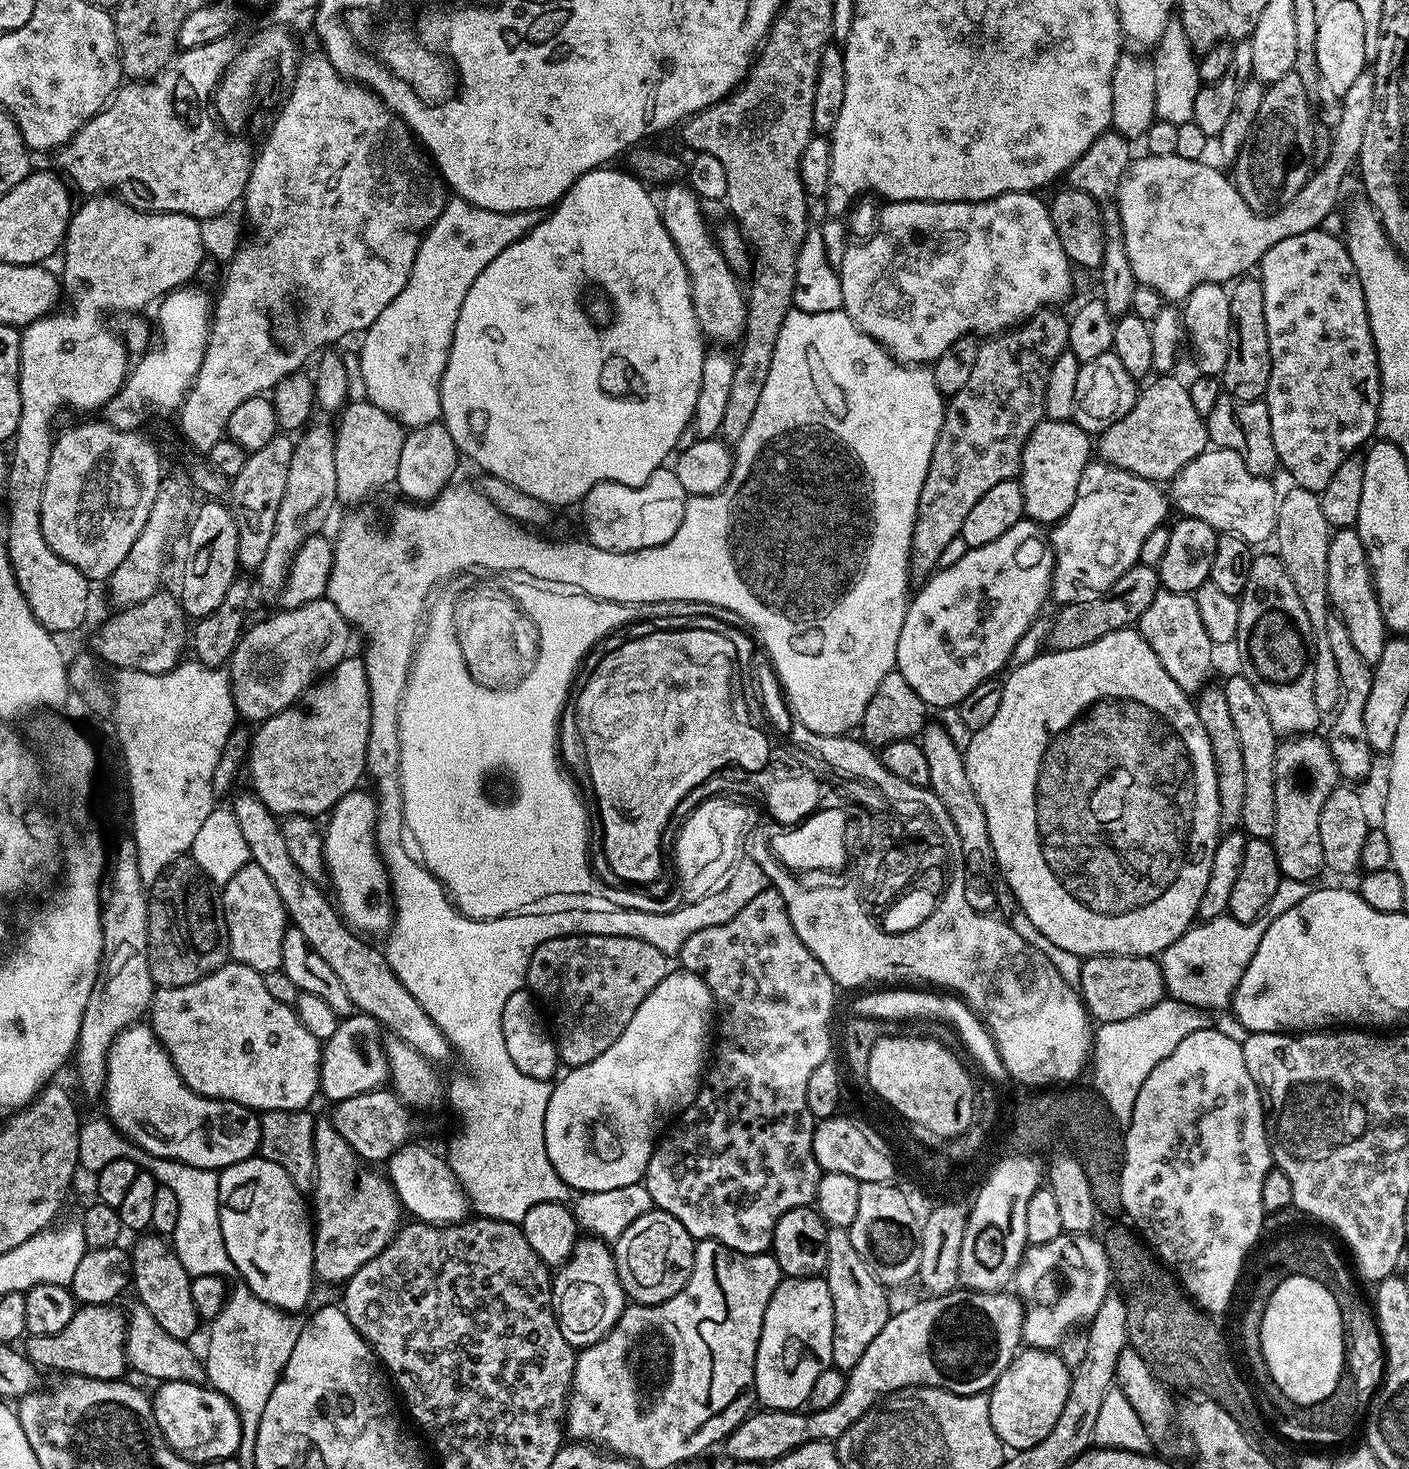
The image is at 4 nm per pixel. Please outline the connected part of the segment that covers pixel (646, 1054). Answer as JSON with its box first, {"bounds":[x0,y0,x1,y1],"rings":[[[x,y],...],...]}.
{"bounds":[544,970,714,1193],"rings":[[[672,970],[650,990],[646,1002],[642,1002],[634,1018],[630,1018],[630,1026],[622,1030],[618,1042],[614,1042],[606,1054],[598,1054],[598,1058],[586,1062],[586,1066],[568,1068],[565,1076],[561,1075],[552,1084],[544,1119],[546,1154],[569,1189],[577,1193],[601,1192],[643,1181],[662,1133],[700,1093],[713,1036],[714,1005],[706,982],[692,972]]]}

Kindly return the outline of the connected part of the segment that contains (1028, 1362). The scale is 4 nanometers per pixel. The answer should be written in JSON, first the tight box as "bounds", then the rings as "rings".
{"bounds":[987,1347,1072,1450],"rings":[[[1025,1347],[987,1393],[990,1422],[1001,1442],[1012,1450],[1038,1446],[1038,1442],[1054,1430],[1054,1422],[1058,1422],[1058,1414],[1062,1414],[1062,1406],[1066,1406],[1071,1385],[1072,1372],[1059,1351]]]}

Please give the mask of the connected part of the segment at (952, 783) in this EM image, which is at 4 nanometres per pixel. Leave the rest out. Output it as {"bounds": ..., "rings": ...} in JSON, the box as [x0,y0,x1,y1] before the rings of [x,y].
{"bounds":[919,722,998,913],"rings":[[[939,722],[927,723],[922,729],[919,738],[919,744],[922,746],[923,754],[926,757],[926,763],[929,764],[930,782],[929,787],[942,799],[942,804],[946,806],[947,813],[950,814],[951,821],[954,822],[954,836],[958,838],[959,855],[964,860],[964,870],[966,879],[966,902],[974,906],[974,910],[979,912],[991,913],[996,904],[996,880],[998,884],[998,869],[996,866],[996,855],[994,846],[990,842],[990,826],[986,826],[986,810],[982,810],[982,802],[978,802],[978,794],[974,794],[974,786],[970,786],[970,778],[966,775],[963,751],[956,748],[948,732]]]}

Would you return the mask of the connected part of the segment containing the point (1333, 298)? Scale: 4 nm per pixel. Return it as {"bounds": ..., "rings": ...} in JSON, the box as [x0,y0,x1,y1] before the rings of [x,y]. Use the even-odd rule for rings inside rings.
{"bounds":[1258,230,1380,494],"rings":[[[1317,230],[1306,234],[1294,234],[1294,238],[1282,238],[1278,246],[1270,246],[1270,250],[1266,250],[1258,265],[1262,298],[1266,301],[1266,334],[1270,338],[1270,382],[1263,401],[1268,405],[1276,459],[1279,467],[1285,468],[1292,475],[1293,485],[1317,494],[1324,489],[1326,482],[1330,482],[1330,478],[1334,478],[1334,470],[1342,466],[1346,457],[1363,449],[1373,439],[1376,432],[1376,416],[1380,413],[1380,367],[1376,361],[1376,347],[1372,341],[1362,282],[1358,282],[1358,274],[1354,270],[1354,262],[1350,262],[1345,241],[1324,231]]]}

